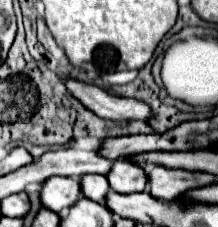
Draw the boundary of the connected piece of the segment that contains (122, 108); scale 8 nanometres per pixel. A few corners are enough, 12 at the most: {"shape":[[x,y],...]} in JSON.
{"shape":[[74,78],[64,84],[98,118],[150,122],[146,102]]}

